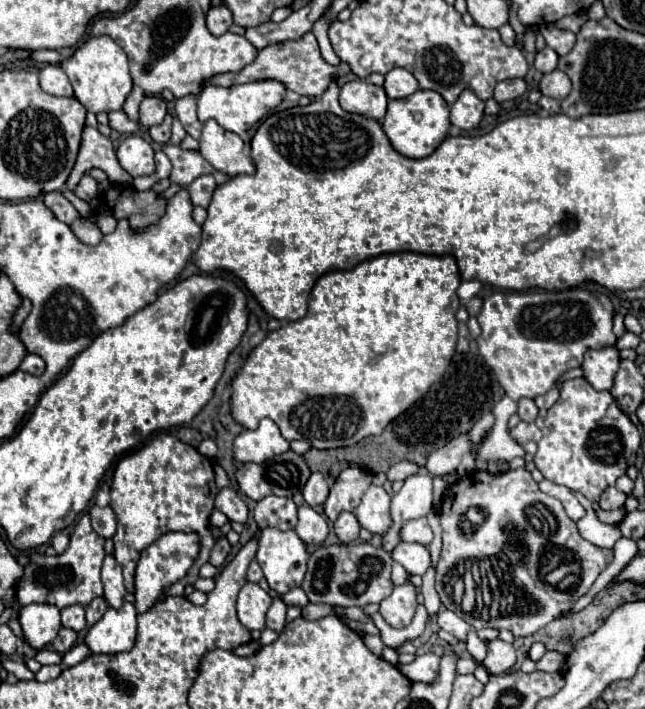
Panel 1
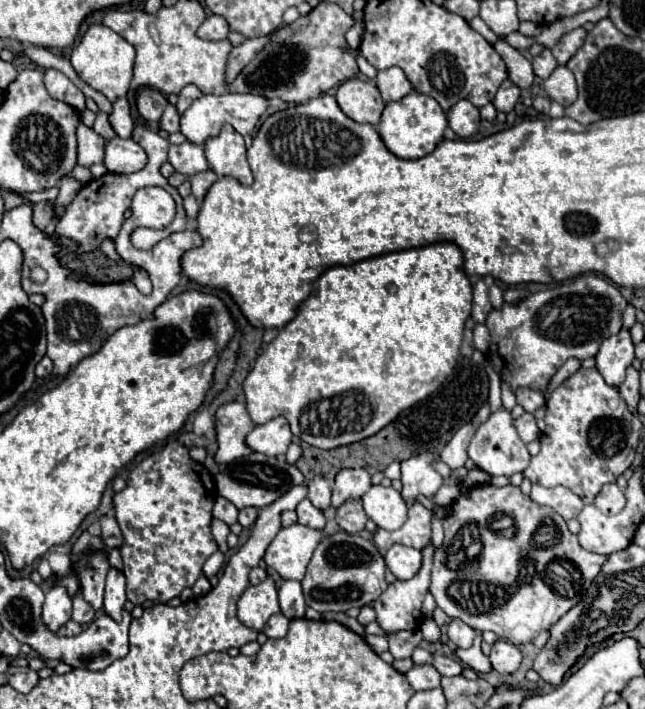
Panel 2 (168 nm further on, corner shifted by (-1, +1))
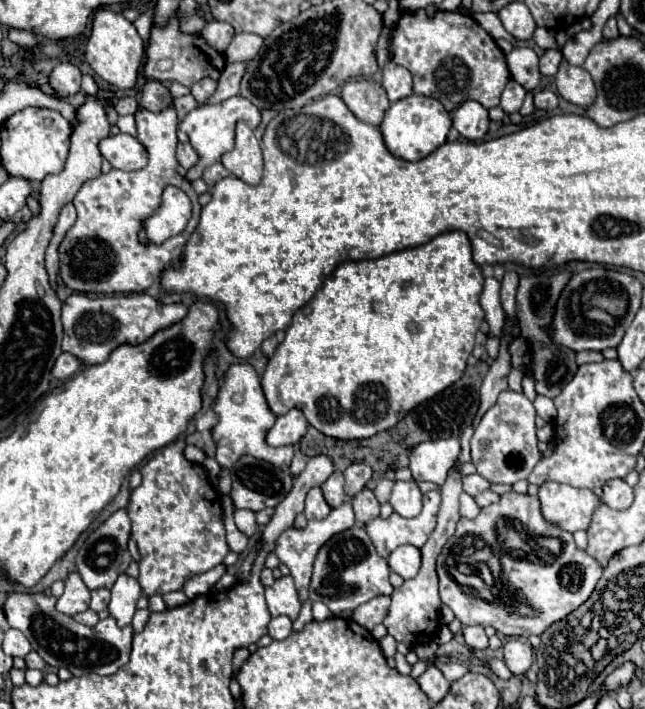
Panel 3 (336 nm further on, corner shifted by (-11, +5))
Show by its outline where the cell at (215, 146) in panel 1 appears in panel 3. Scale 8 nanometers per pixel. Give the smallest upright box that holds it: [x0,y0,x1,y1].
[221,122,263,186]

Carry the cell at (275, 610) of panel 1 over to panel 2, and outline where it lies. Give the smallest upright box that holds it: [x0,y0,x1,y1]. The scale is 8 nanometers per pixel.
[263,612,289,638]

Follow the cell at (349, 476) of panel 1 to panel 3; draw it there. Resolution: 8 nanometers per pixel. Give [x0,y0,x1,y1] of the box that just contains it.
[343,464,373,496]

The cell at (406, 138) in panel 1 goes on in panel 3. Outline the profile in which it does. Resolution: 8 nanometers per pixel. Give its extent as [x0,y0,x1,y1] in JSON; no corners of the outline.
[379,94,451,162]

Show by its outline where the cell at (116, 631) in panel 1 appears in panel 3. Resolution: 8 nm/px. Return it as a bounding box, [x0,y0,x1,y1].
[3,592,133,676]

